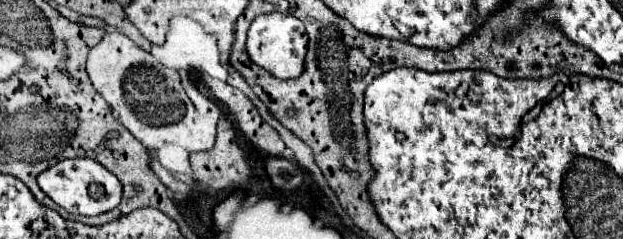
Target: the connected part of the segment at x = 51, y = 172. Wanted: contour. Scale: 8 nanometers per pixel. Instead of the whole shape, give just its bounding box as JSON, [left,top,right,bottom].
[37,159,121,215]

